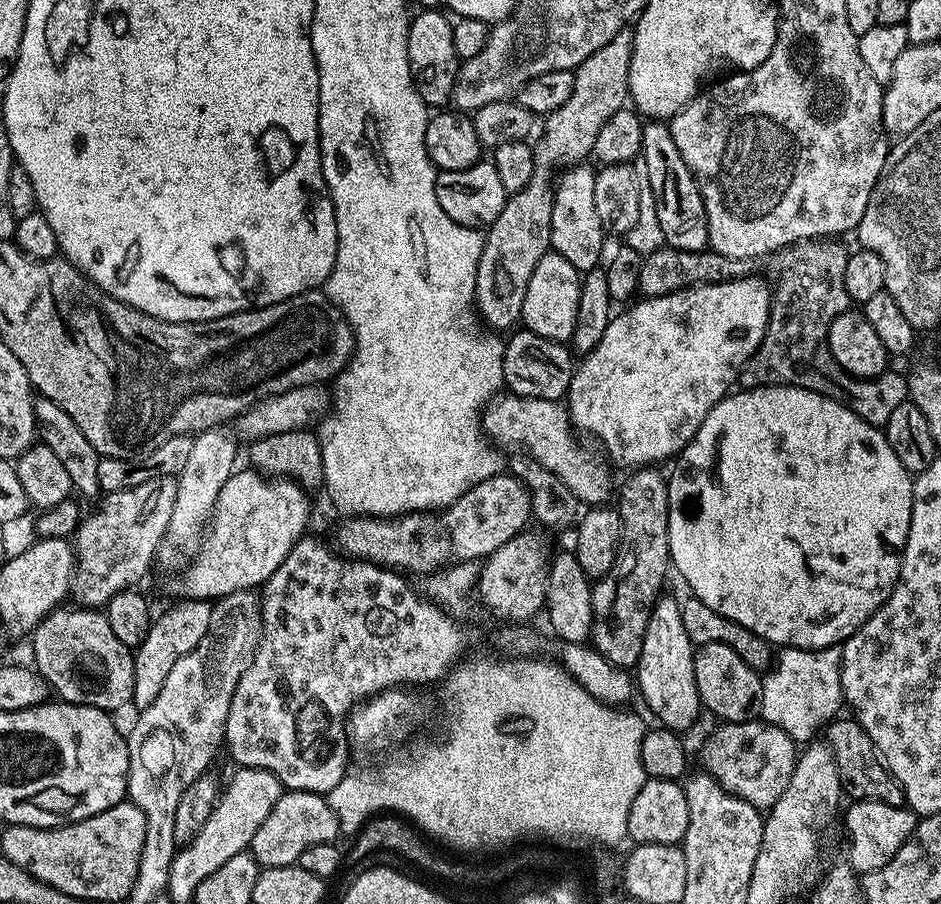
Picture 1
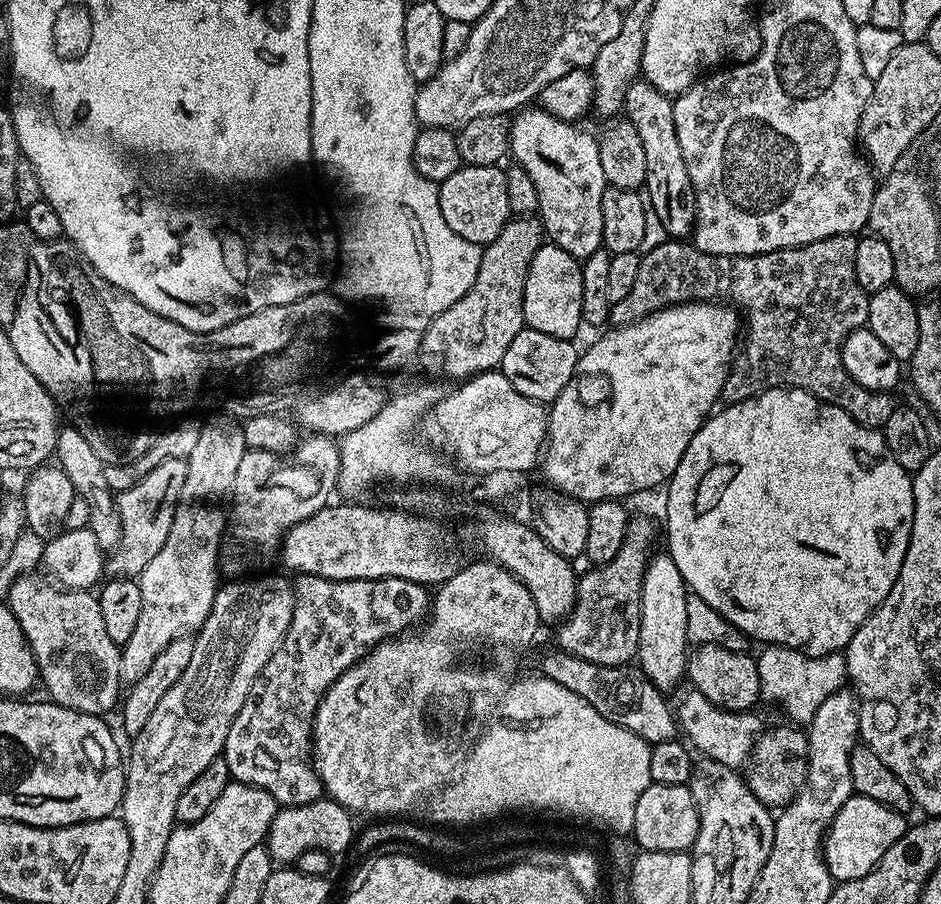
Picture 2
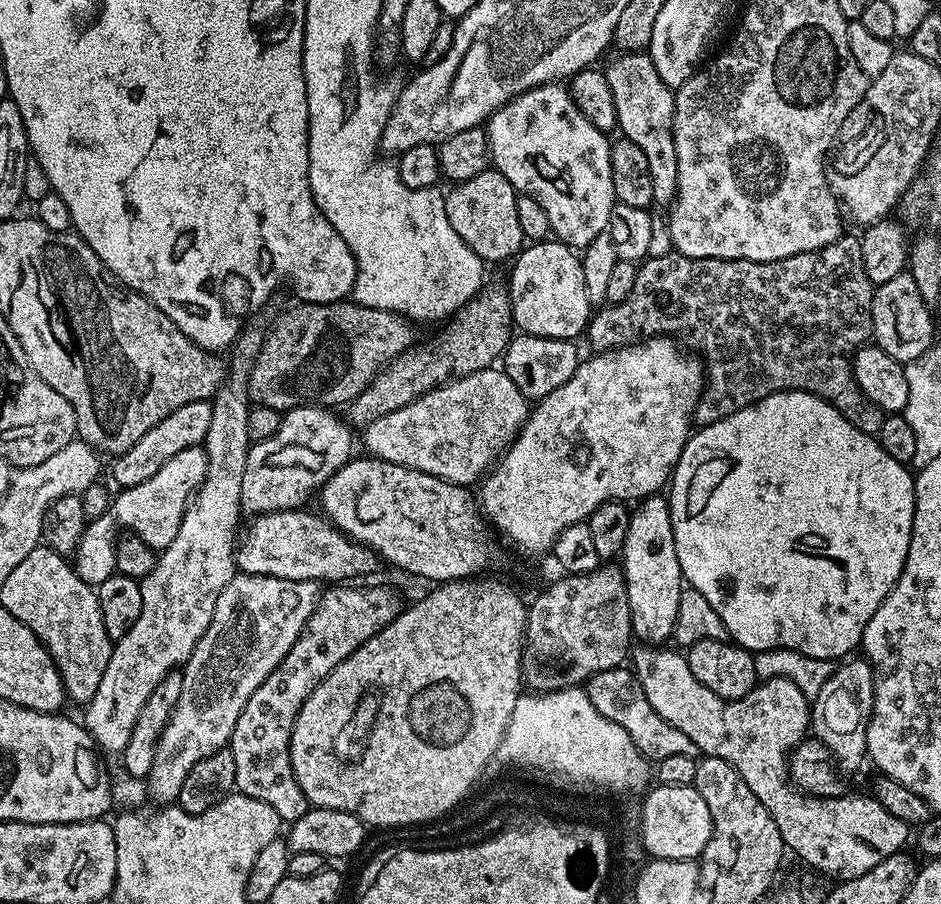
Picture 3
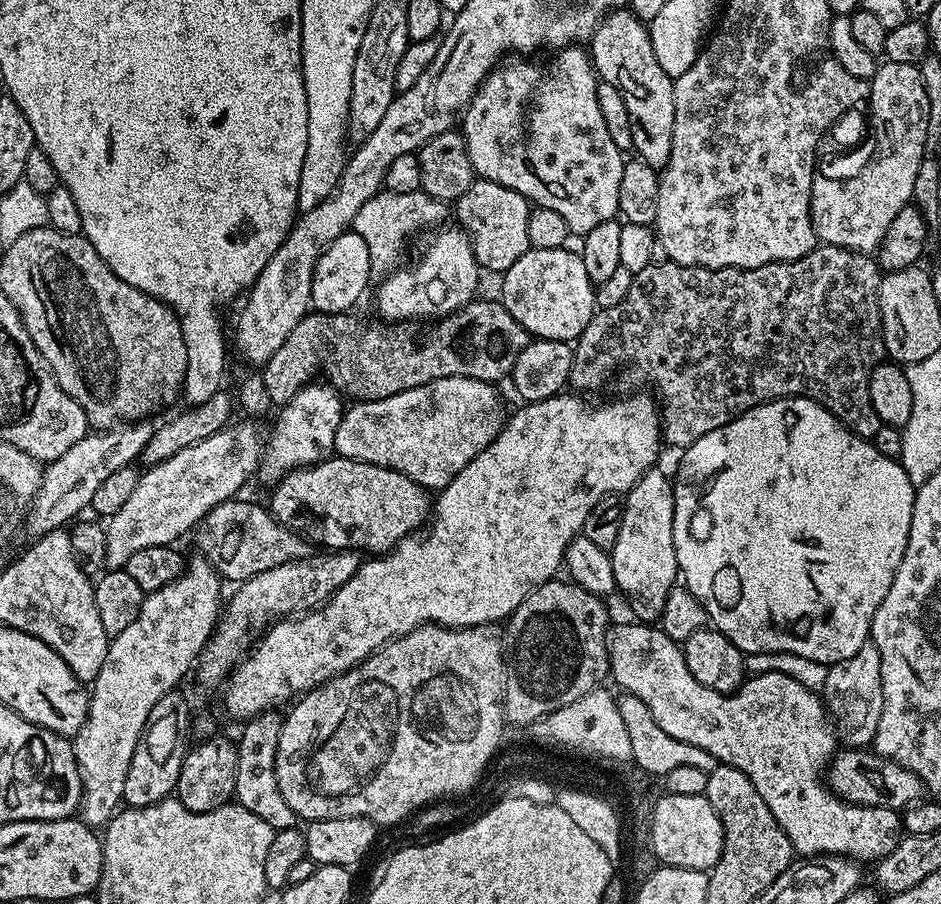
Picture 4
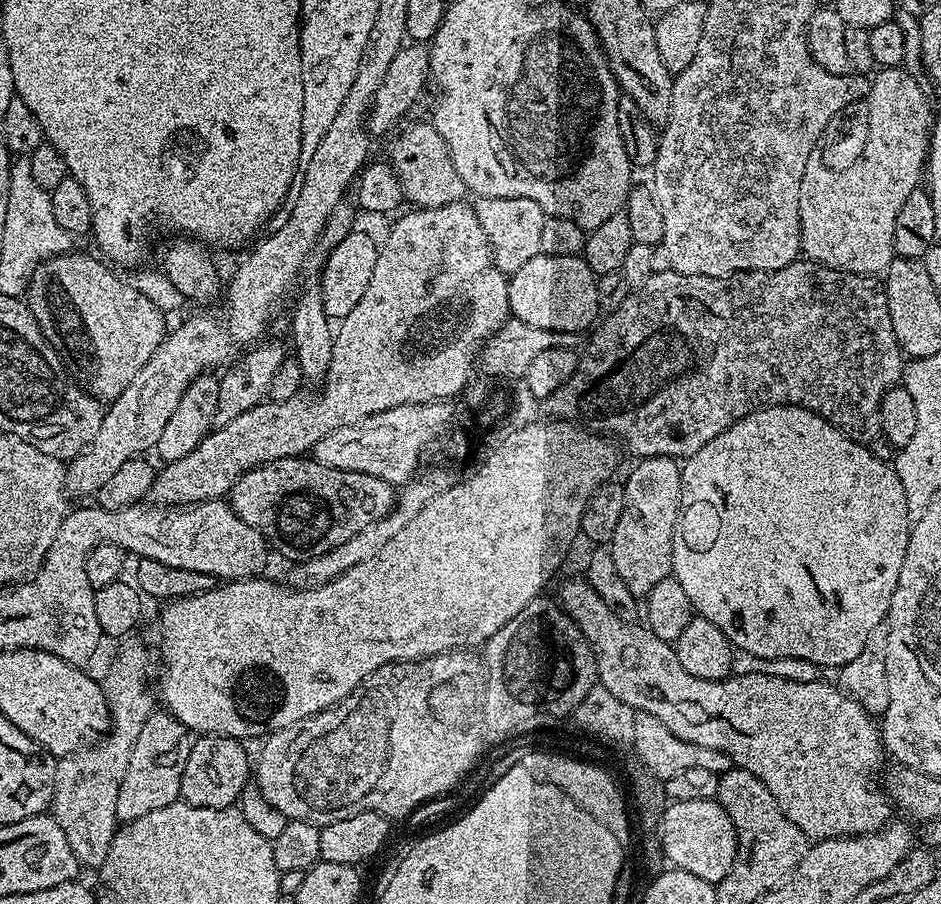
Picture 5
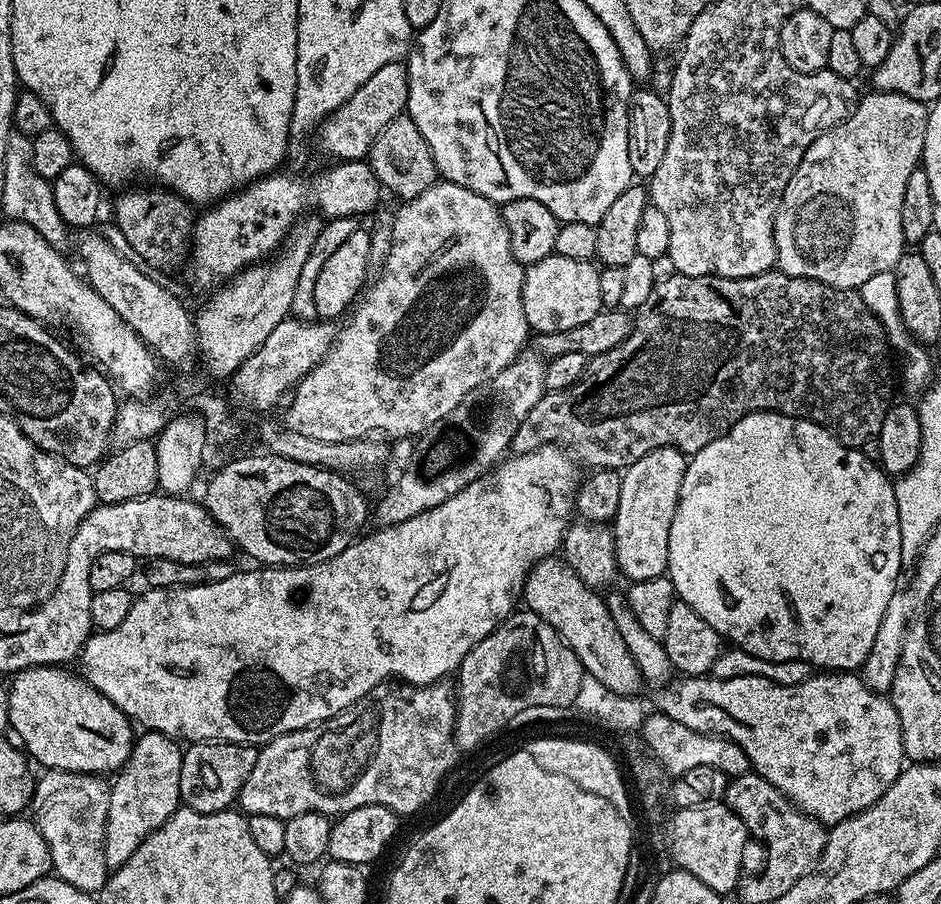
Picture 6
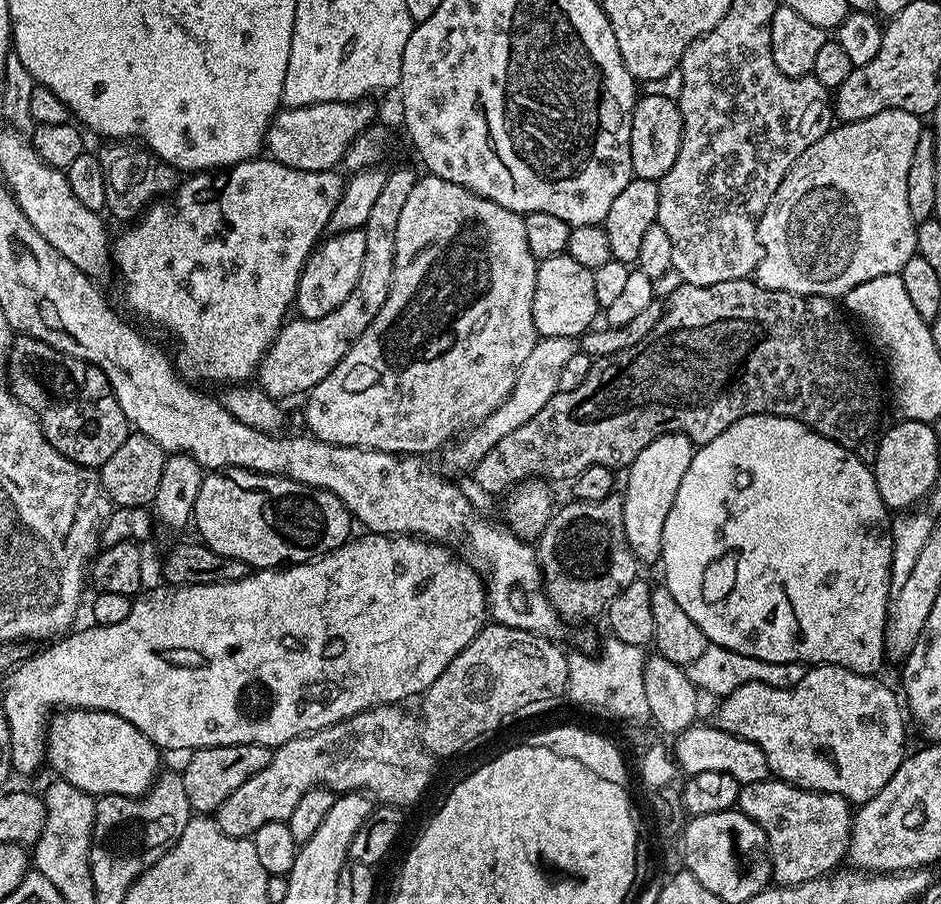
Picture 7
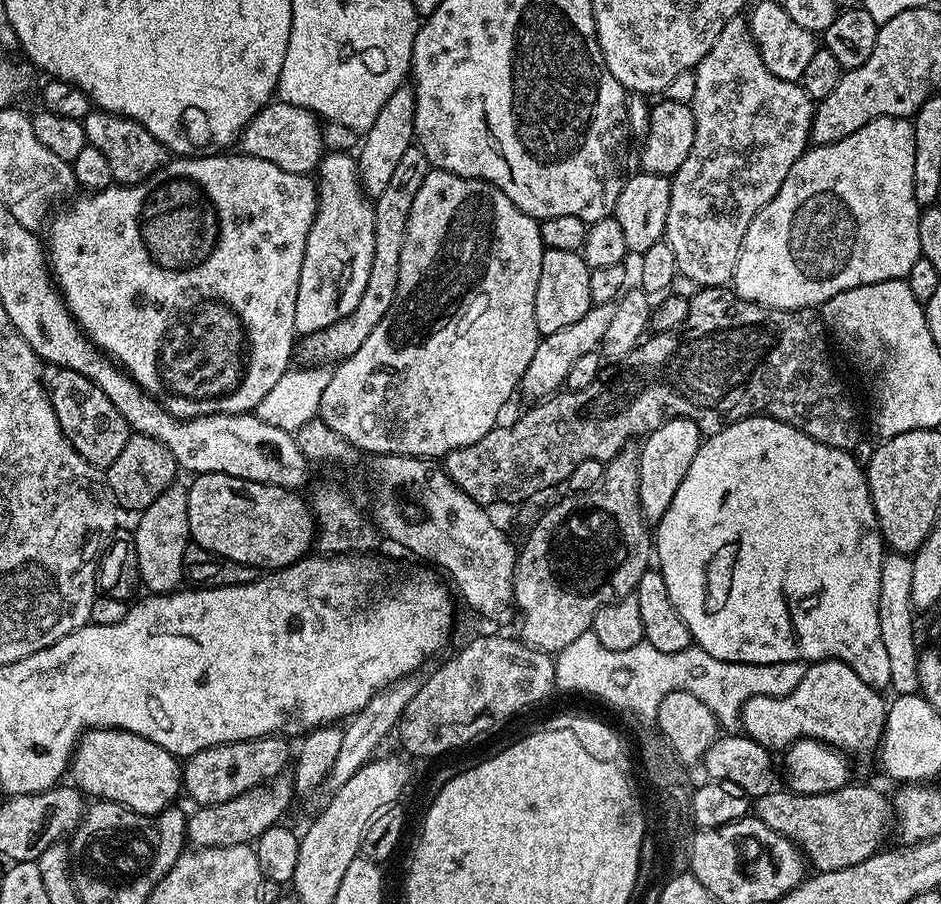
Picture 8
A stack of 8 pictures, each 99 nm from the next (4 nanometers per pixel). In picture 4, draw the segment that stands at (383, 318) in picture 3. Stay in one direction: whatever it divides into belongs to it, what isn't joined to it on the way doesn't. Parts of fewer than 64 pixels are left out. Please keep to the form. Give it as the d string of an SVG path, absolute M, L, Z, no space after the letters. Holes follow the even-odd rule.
M474 298L452 315L431 322L360 325L355 315L346 312L309 311L290 330L290 338L282 342L282 347L274 350L274 358L263 365L262 375L273 405L288 404L294 394L317 379L316 371L323 364L328 364L327 383L341 394L353 392L361 401L381 400L447 376L478 378L491 384L507 381L530 337L521 324L514 322L514 314L499 299L480 299Z

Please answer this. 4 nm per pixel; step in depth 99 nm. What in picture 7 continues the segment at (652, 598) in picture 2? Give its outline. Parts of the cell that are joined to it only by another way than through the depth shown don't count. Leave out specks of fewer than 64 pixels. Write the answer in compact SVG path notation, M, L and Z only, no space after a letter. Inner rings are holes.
M662 434L662 438L654 438L638 458L629 464L626 469L628 481L622 484L622 499L624 502L624 525L626 526L626 540L630 542L630 550L634 553L641 565L657 563L660 560L662 550L662 530L666 526L666 514L670 514L670 506L674 506L674 498L678 494L678 486L682 486L682 478L686 470L690 470L690 462L694 445L689 436L674 434Z

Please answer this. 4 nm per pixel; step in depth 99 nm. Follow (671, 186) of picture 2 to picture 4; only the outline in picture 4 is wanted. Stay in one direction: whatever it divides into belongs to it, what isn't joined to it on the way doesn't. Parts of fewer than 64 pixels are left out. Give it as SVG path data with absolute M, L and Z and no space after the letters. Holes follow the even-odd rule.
M627 7L617 8L596 28L590 55L597 77L619 90L622 102L626 102L635 155L650 167L662 170L668 164L674 142L674 80L662 70L648 30L649 25L637 20Z

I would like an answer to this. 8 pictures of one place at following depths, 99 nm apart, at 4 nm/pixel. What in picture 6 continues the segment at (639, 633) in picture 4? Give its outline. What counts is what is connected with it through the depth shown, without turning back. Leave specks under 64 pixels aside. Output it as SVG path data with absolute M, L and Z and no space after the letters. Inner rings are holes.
M551 555L532 567L524 583L522 604L527 611L545 620L568 648L578 654L587 675L598 678L614 694L636 696L639 693L640 671L618 634L618 626L614 626L614 618L610 618L605 597L597 589L586 587L565 560ZM820 670L815 674L806 677L797 684L776 684L770 678L761 676L743 676L742 678L730 678L729 680L717 680L711 675L707 676L686 676L677 679L675 682L661 687L656 696L655 707L659 711L665 712L670 718L682 722L682 726L690 726L690 730L705 732L711 736L722 736L732 740L742 750L746 750L751 771L756 772L770 786L777 788L781 794L788 797L788 801L805 812L808 816L813 816L819 824L831 826L866 810L882 794L886 794L888 787L898 778L898 774L906 767L906 757L902 746L902 726L898 722L898 710L894 710L891 699L887 695L870 690L865 686L864 681L852 670Z

